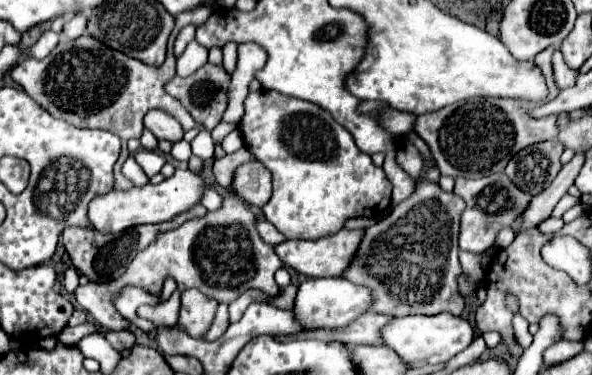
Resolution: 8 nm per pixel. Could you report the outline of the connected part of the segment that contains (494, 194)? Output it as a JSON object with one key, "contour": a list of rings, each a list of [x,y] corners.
{"contour":[[[491,174],[489,178],[479,180],[467,180],[457,178],[455,180],[455,194],[465,200],[465,210],[461,214],[461,234],[459,234],[459,248],[465,252],[485,252],[493,246],[497,230],[503,226],[511,226],[519,216],[521,210],[529,204],[531,196],[523,194],[505,174]]]}

